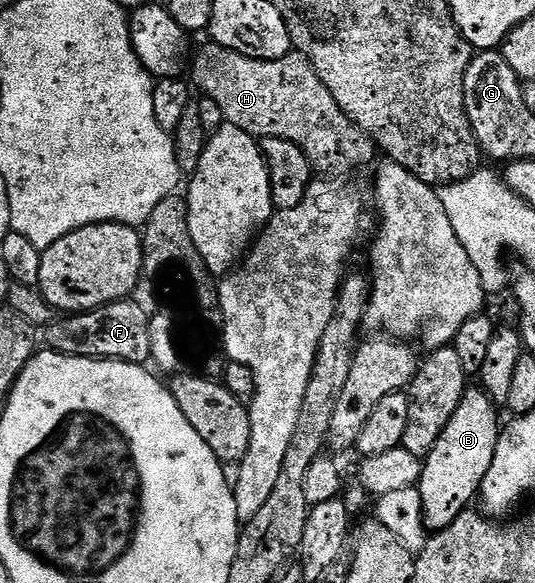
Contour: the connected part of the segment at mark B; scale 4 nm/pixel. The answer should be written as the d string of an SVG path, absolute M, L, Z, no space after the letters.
M469 389L464 392L462 401L458 401L458 409L454 409L454 417L446 429L442 429L442 437L438 437L438 445L423 460L424 472L420 474L419 488L422 497L422 513L424 514L424 526L429 532L444 531L452 522L469 510L468 503L480 494L480 486L490 469L490 461L494 461L494 449L500 440L502 422L496 416L497 404L482 389Z

